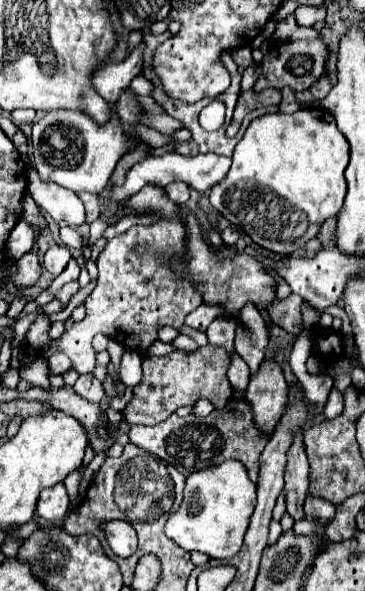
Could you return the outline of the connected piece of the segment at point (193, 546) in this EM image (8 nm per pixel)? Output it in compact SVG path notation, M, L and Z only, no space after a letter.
M227 460L219 466L193 472L183 490L181 508L169 516L165 534L185 550L199 550L211 558L229 560L243 544L249 518L255 508L255 484L249 480L239 460Z

